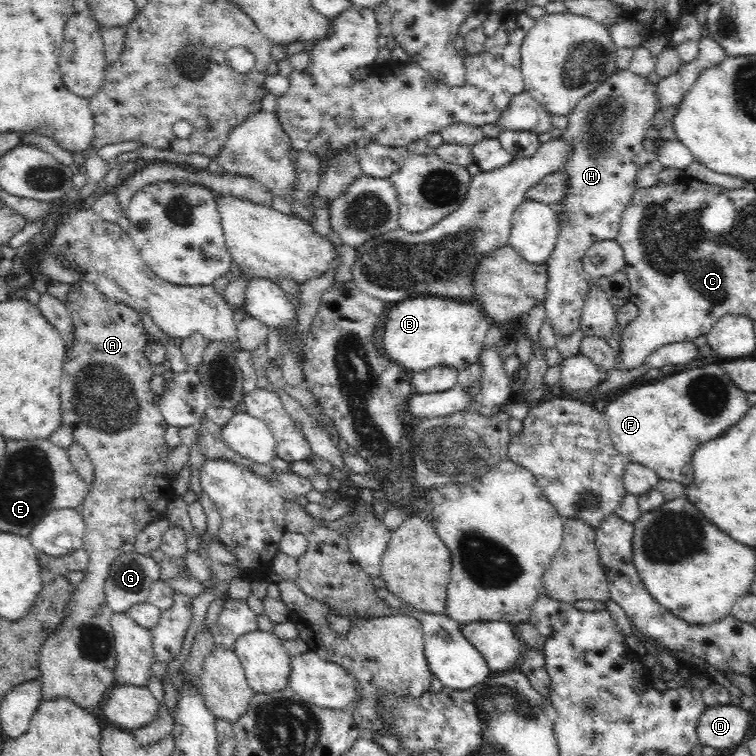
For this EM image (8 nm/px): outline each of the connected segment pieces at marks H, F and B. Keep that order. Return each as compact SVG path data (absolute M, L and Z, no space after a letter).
M620 69L611 78L600 85L586 98L580 100L576 108L567 117L567 127L562 132L562 139L566 139L571 148L567 159L561 166L565 174L565 197L559 204L558 220L560 232L554 252L546 260L547 290L545 313L550 328L556 338L564 339L572 336L581 328L581 314L586 295L589 294L589 280L592 279L583 270L581 260L586 249L599 240L614 240L621 230L621 216L630 204L630 199L637 189L635 176L643 164L652 156L640 144L644 140L644 132L652 126L653 116L657 108L658 86L648 82L647 78L636 76L629 69Z
M720 366L686 370L666 378L664 382L632 387L610 401L603 410L609 436L629 462L642 465L662 480L673 480L685 488L692 484L694 452L729 432L750 410L747 392L725 375Z
M418 297L397 302L386 311L379 333L379 346L386 356L407 372L438 366L462 371L479 360L484 336L494 324L474 306L439 297Z

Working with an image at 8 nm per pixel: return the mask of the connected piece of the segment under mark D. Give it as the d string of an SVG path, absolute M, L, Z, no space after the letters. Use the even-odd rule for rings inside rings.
M732 705L707 706L697 722L697 740L702 746L728 748L743 743L748 730L748 713Z

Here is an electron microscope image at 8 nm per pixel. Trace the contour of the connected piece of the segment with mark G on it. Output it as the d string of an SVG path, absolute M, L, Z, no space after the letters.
M135 551L118 555L111 564L109 576L104 585L105 599L113 614L125 614L134 604L147 602L150 589L159 580L160 568L148 555Z

